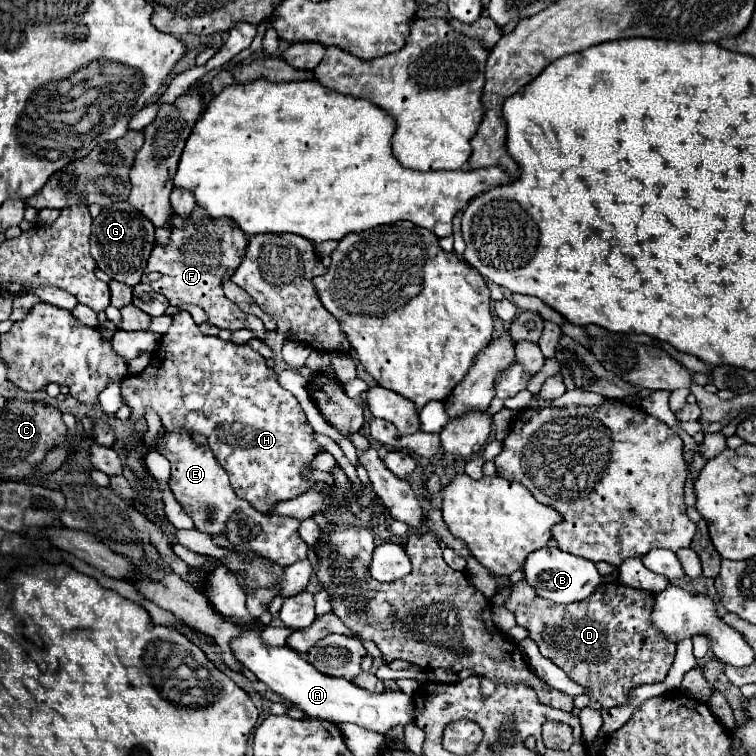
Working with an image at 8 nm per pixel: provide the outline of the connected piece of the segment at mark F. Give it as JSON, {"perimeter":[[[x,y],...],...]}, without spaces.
{"perimeter":[[[196,206],[188,220],[180,220],[178,216],[172,218],[170,242],[164,248],[154,246],[144,272],[162,274],[162,278],[158,282],[150,282],[150,286],[156,292],[164,294],[172,306],[196,304],[206,312],[210,324],[214,324],[218,328],[228,328],[232,332],[240,330],[240,328],[250,328],[250,330],[254,330],[256,338],[264,340],[266,328],[264,328],[262,320],[236,308],[234,302],[230,302],[222,292],[222,284],[232,276],[236,266],[240,266],[242,256],[246,252],[246,244],[248,244],[248,238],[236,226],[236,222],[232,222],[228,218],[212,220],[206,216],[206,212],[202,208]]]}

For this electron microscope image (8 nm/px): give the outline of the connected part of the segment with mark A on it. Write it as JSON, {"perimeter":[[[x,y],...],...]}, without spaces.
{"perimeter":[[[244,632],[242,636],[232,640],[234,656],[272,692],[290,700],[296,708],[300,708],[310,718],[320,718],[328,722],[352,722],[366,730],[386,734],[396,726],[406,726],[412,722],[414,702],[402,690],[384,690],[380,694],[364,690],[346,678],[332,678],[328,674],[320,674],[310,662],[306,662],[292,648],[270,648],[260,642],[258,632]]]}

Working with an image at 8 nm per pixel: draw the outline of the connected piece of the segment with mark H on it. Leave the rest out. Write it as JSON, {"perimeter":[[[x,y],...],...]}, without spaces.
{"perimeter":[[[188,312],[174,314],[174,322],[162,336],[156,354],[152,354],[150,366],[140,374],[126,376],[120,386],[126,406],[132,410],[132,424],[144,420],[144,414],[150,408],[160,416],[166,432],[204,434],[216,460],[228,472],[234,492],[248,500],[256,510],[268,512],[274,502],[296,498],[312,486],[304,482],[300,474],[320,452],[320,446],[312,438],[312,428],[306,424],[298,400],[276,382],[274,370],[268,368],[266,360],[258,352],[254,352],[248,344],[234,344],[232,340],[202,334]]]}

